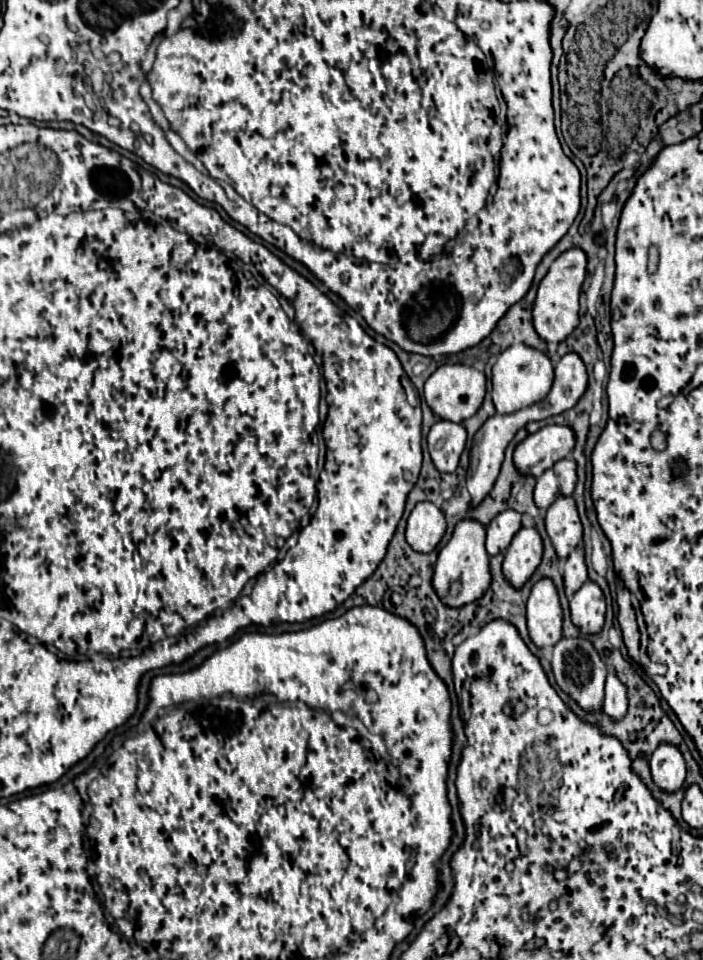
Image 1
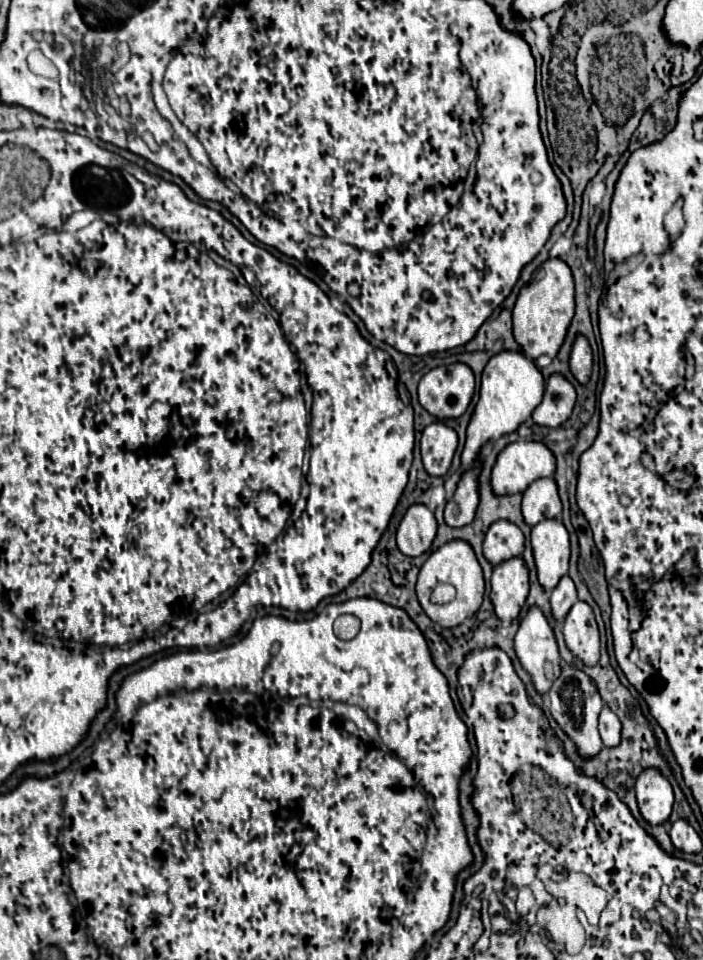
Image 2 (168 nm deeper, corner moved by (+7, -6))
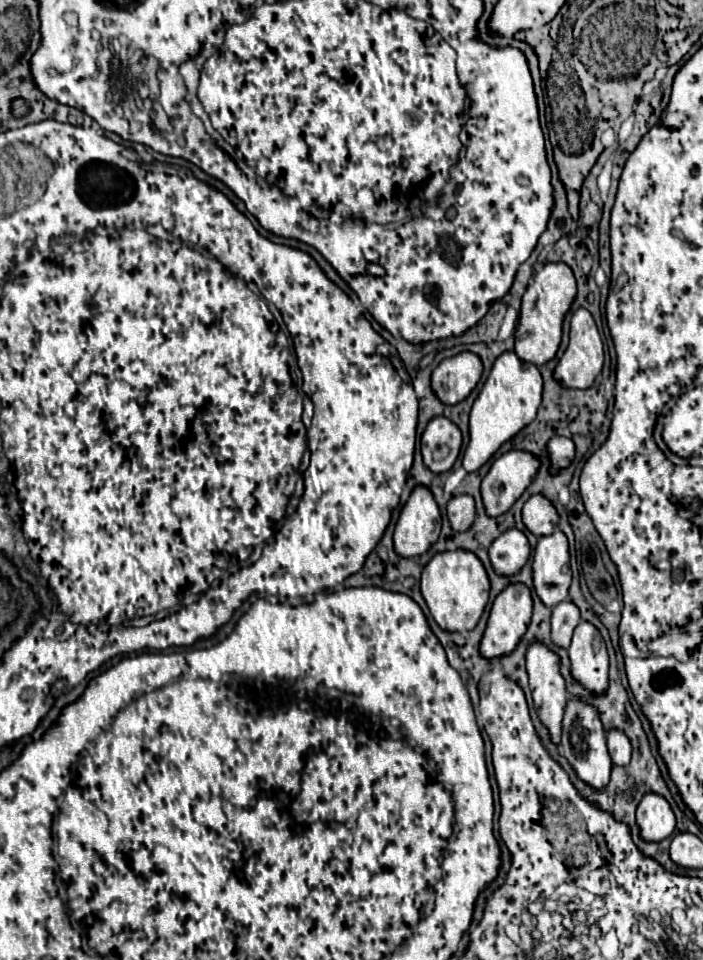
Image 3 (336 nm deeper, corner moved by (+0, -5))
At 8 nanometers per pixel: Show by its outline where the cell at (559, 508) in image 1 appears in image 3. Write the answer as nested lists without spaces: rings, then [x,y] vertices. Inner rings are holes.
[[[562,530],[542,536],[534,550],[534,586],[546,606],[554,606],[568,598],[572,582],[568,538]]]

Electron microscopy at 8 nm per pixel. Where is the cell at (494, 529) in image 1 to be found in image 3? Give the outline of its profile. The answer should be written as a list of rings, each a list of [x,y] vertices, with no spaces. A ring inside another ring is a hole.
[[[510,528],[502,532],[490,546],[490,562],[498,574],[516,574],[530,556],[530,544],[522,530]]]

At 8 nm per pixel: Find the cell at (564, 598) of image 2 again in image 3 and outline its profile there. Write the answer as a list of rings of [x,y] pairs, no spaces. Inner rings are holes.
[[[564,600],[552,608],[552,642],[568,648],[572,632],[580,622],[580,610],[572,600]]]

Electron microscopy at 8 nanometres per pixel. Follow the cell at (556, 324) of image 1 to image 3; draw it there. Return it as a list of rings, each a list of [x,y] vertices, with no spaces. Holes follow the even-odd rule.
[[[548,262],[540,270],[536,270],[532,282],[528,284],[522,296],[520,320],[516,328],[516,354],[520,360],[542,366],[550,362],[562,342],[562,324],[566,314],[570,312],[572,302],[576,300],[576,278],[568,264],[564,262]]]

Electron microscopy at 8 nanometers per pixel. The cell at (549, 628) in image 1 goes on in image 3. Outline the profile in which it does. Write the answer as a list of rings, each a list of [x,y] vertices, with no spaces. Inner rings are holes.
[[[538,640],[530,642],[528,652],[526,652],[526,670],[530,676],[530,690],[532,690],[538,716],[548,726],[552,740],[560,742],[560,722],[562,722],[562,712],[566,706],[566,682],[560,674],[560,656]]]

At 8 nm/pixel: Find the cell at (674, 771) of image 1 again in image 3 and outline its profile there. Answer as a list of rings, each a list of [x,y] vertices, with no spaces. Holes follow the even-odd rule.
[[[656,792],[644,794],[638,804],[636,820],[640,826],[640,834],[644,840],[660,842],[672,836],[676,826],[676,816],[668,804],[668,800]]]

